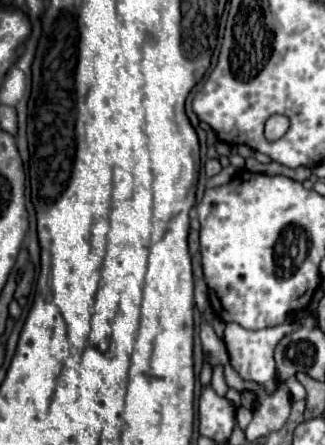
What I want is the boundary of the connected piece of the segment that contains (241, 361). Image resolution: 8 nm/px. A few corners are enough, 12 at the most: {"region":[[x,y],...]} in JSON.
{"region":[[228,323],[224,345],[246,381],[278,385],[274,345],[294,323],[244,329]]}

